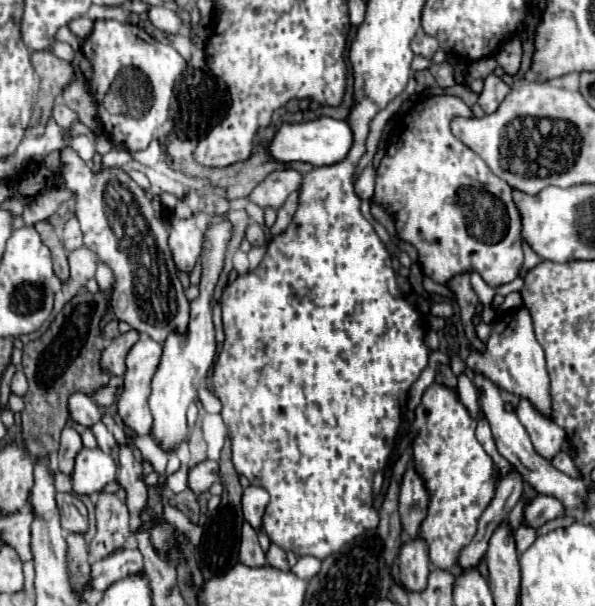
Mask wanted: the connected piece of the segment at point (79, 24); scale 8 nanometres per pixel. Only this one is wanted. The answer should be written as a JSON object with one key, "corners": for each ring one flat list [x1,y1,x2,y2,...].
{"corners":[[80,17,80,19,74,19,68,27,72,29,72,33,74,35,78,35,78,37,82,37,82,39,86,39,90,33,92,33,92,21,88,19,88,17]]}

